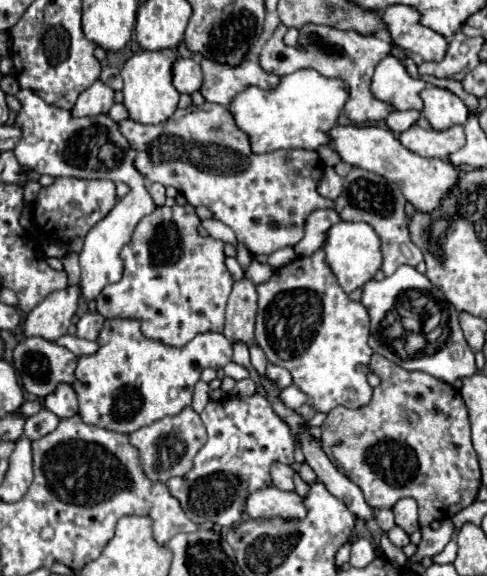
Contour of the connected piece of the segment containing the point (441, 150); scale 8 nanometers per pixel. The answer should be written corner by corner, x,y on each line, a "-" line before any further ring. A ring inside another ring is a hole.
412,125
400,133
400,143
422,157
446,159
464,145
464,127
456,125
446,131
426,131
418,125

